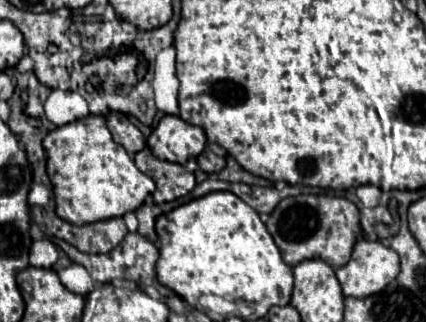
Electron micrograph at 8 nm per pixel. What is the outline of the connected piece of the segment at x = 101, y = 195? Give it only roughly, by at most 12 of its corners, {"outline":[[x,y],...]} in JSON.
{"outline":[[89,115],[43,139],[55,211],[123,217],[155,181]]}

